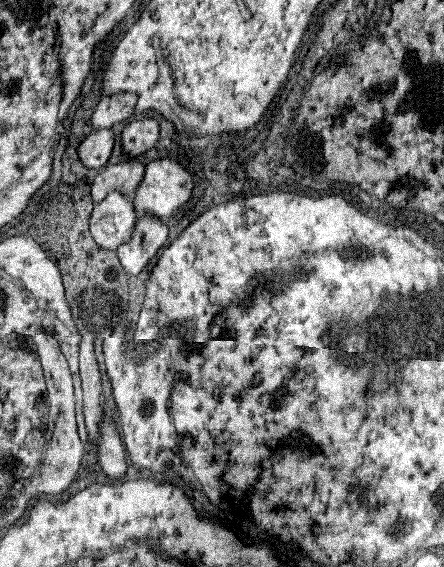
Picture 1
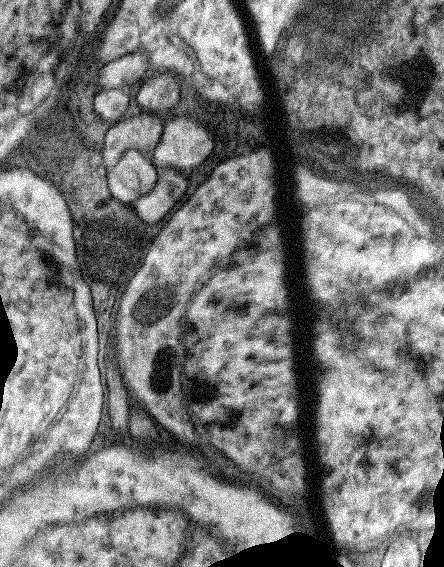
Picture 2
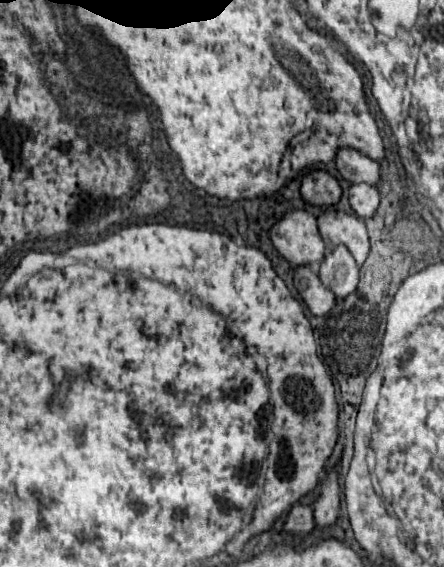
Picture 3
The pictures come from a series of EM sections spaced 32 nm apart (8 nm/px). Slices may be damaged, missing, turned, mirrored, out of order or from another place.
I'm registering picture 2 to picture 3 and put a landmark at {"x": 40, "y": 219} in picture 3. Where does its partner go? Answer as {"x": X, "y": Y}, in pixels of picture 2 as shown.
{"x": 390, "y": 156}

